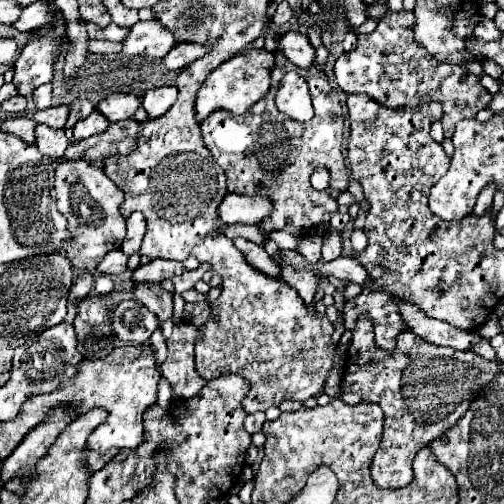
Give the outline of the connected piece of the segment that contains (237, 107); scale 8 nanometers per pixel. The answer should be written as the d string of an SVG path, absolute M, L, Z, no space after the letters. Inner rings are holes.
M250 48L242 54L236 54L228 62L220 64L216 70L212 70L196 96L198 122L202 122L210 112L218 108L230 110L234 114L246 112L254 102L258 102L268 92L272 66L274 66L274 52L266 52L264 48Z

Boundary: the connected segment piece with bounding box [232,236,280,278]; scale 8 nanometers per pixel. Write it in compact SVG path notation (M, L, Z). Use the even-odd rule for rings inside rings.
M240 236L234 238L232 242L234 242L234 246L246 256L246 260L248 260L254 268L258 268L260 272L264 272L264 274L268 274L268 276L272 276L272 278L280 278L278 266L270 260L270 256L266 254L266 250L264 250L262 246L258 246L258 244L254 244L254 242L246 240L246 238L240 238Z

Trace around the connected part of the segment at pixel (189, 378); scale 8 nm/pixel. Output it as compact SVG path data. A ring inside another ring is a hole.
M180 320L174 326L172 336L166 340L168 356L162 362L162 378L166 378L172 386L172 394L176 400L190 400L198 396L206 380L198 376L194 368L194 346L198 340L198 326Z

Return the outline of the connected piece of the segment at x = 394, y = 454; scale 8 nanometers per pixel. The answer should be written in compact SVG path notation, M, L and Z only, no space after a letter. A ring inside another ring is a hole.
M358 320L352 330L344 368L344 392L356 392L364 402L374 402L384 410L384 432L378 452L370 464L370 474L380 488L402 488L412 480L412 460L416 452L452 428L470 408L474 396L498 376L500 364L486 360L472 350L438 348L418 340L414 332L398 334L392 354L382 352L374 342L372 322Z

